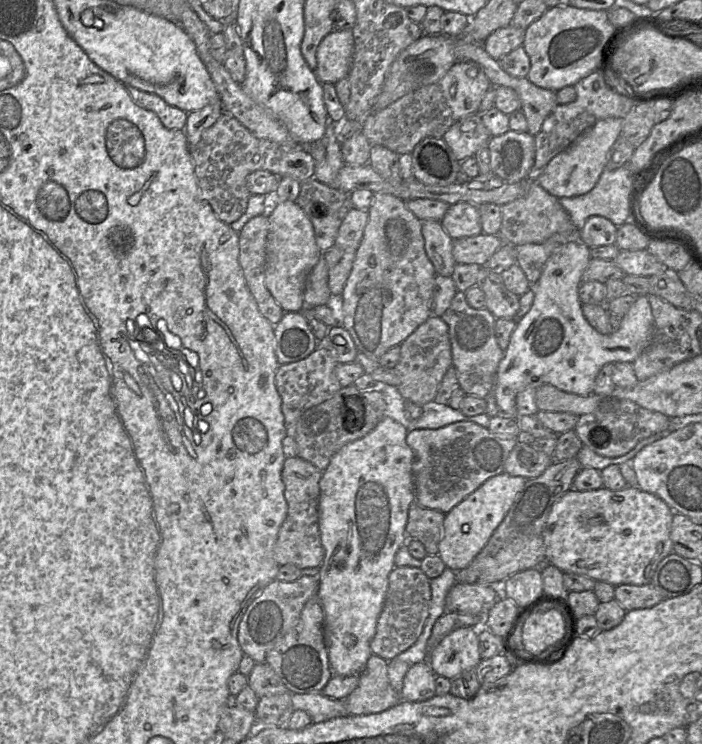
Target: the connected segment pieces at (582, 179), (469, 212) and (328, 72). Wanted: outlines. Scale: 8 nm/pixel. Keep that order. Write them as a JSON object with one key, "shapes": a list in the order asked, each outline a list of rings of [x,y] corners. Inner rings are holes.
{"shapes":[[[[605,118],[597,121],[568,148],[555,156],[541,172],[536,172],[536,181],[557,198],[576,197],[591,191],[605,170],[611,148],[620,137],[622,122],[622,118]]],[[[467,202],[451,205],[440,223],[453,240],[482,233],[478,206]]],[[[352,29],[332,31],[317,49],[315,73],[321,83],[335,84],[347,78],[353,60],[354,38]]]]}

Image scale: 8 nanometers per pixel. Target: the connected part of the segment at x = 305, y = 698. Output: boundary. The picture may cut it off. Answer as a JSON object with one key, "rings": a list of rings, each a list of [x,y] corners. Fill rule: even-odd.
{"rings":[[[321,692],[292,694],[294,710],[303,710],[312,718],[312,722],[319,723],[343,715],[351,715],[346,711],[345,700],[338,700],[324,696]]]}

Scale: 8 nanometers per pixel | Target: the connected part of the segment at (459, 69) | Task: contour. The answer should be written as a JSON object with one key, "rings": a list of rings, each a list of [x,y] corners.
{"rings":[[[457,61],[438,83],[455,121],[476,114],[488,89],[488,77],[475,63]]]}

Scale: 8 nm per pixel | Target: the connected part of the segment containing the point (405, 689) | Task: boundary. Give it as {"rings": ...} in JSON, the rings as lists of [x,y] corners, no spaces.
{"rings":[[[427,661],[410,665],[401,690],[401,697],[405,701],[422,702],[436,695],[436,674]]]}

